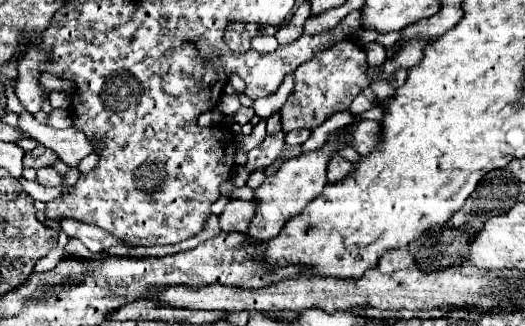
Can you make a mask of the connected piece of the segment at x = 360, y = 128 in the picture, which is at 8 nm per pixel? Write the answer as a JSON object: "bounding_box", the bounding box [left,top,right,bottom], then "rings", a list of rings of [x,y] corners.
{"bounding_box":[344,121,382,155],"rings":[[[356,121],[354,125],[344,129],[350,133],[348,145],[360,155],[370,153],[378,145],[378,139],[382,137],[378,121]]]}

